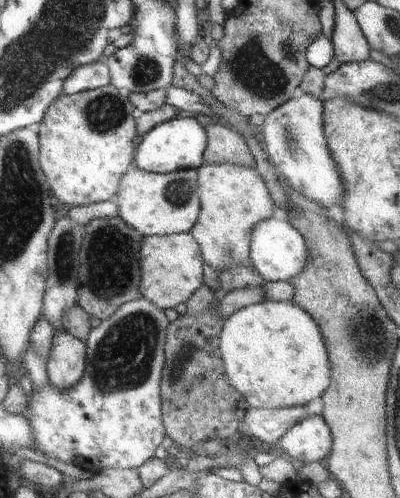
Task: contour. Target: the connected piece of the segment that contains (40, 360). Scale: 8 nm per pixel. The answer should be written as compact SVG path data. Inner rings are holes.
M40 315L36 327L32 327L31 342L24 351L24 368L31 375L32 389L38 389L48 383L47 361L54 341L54 325Z

